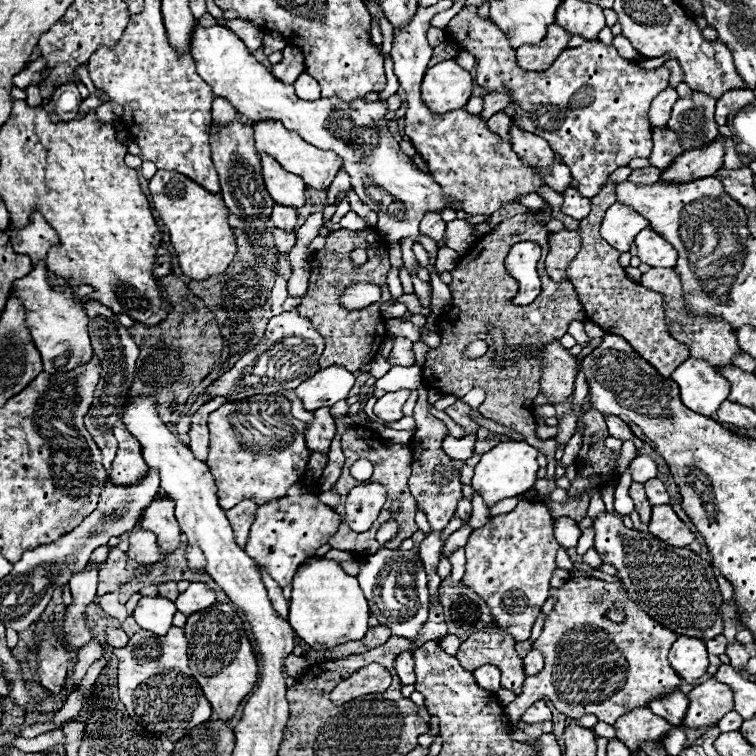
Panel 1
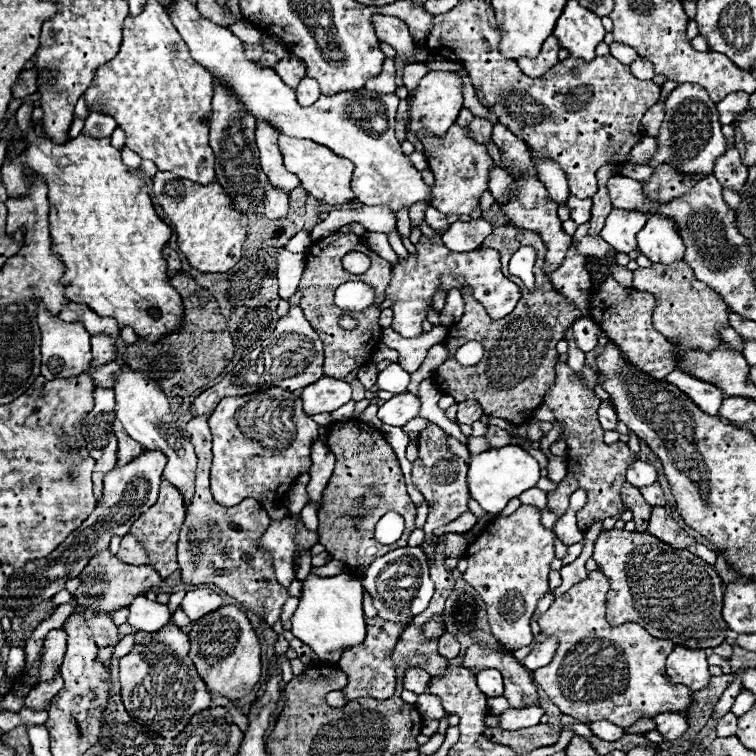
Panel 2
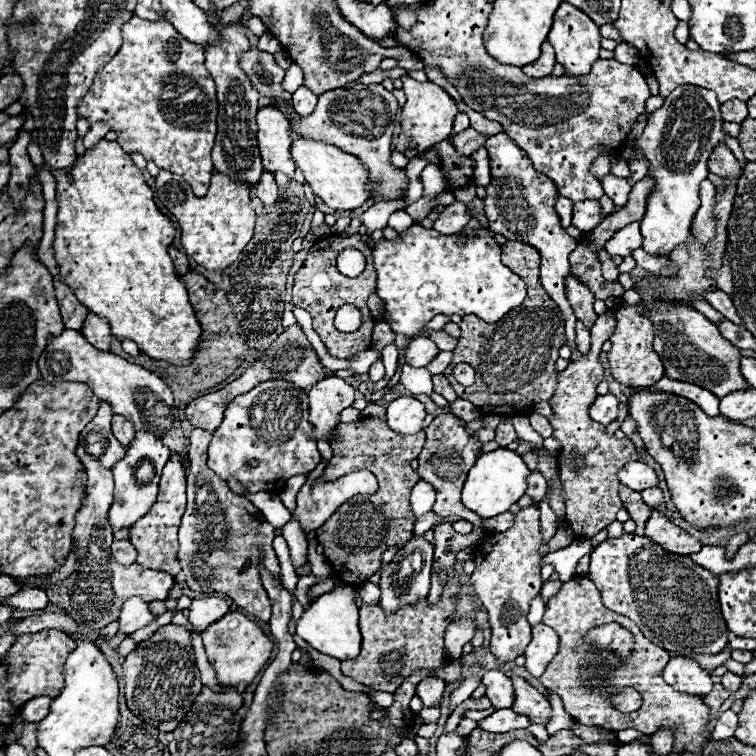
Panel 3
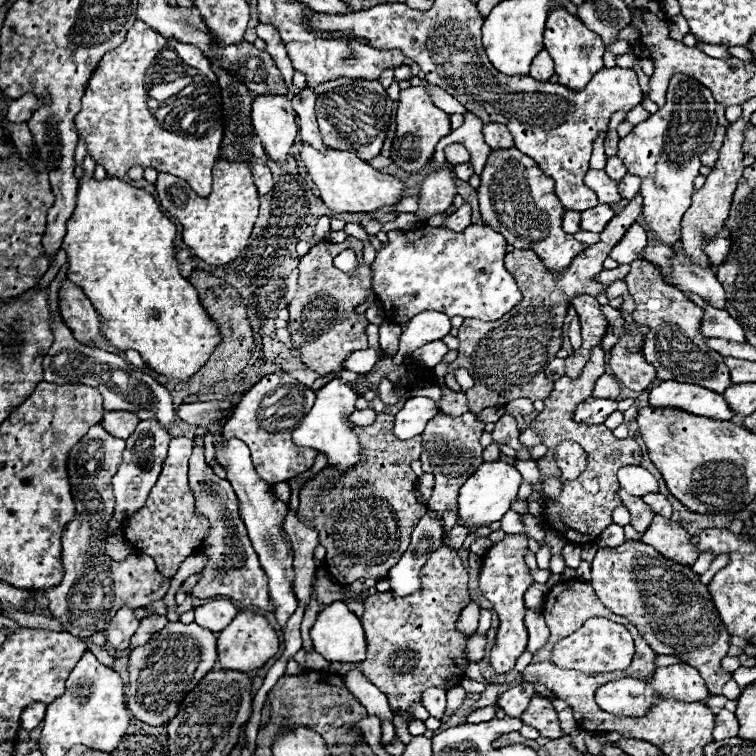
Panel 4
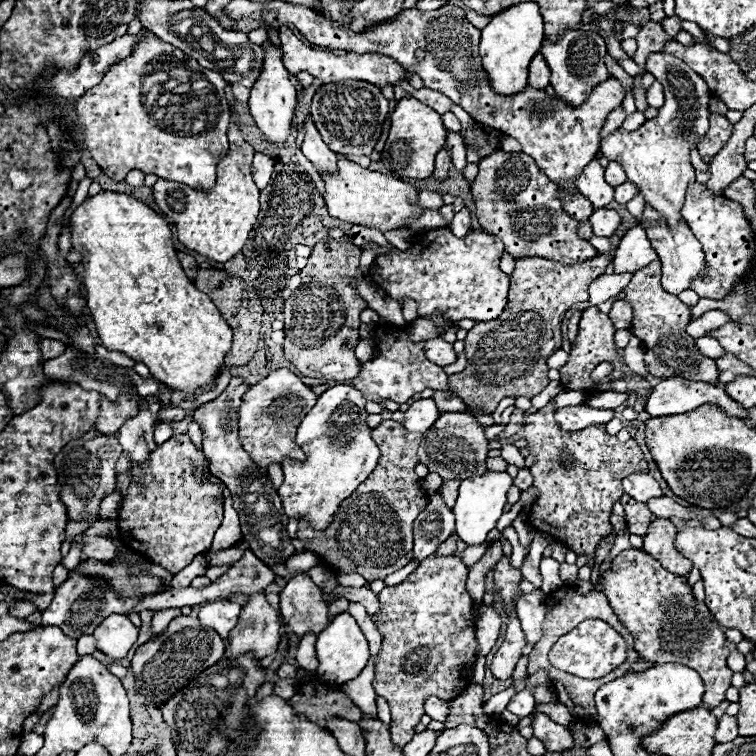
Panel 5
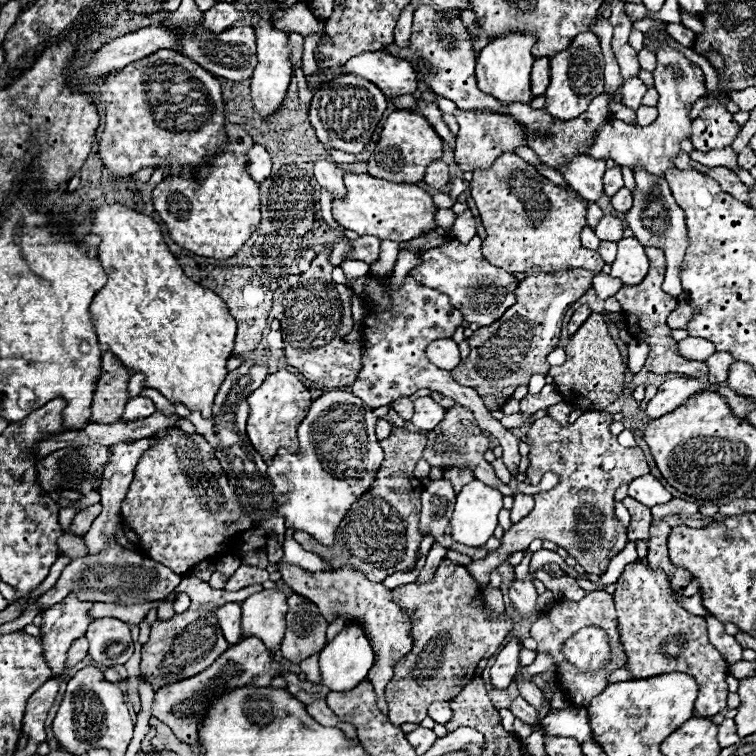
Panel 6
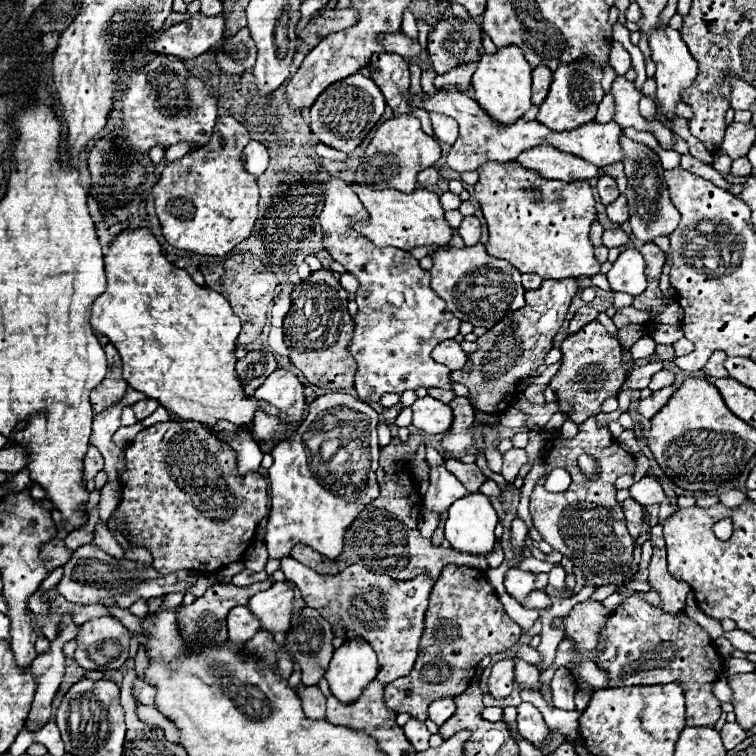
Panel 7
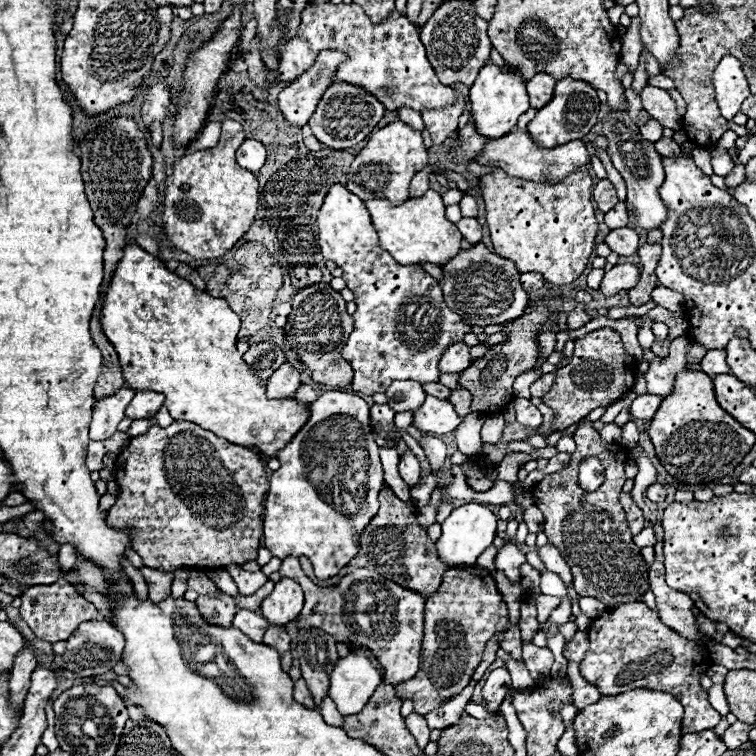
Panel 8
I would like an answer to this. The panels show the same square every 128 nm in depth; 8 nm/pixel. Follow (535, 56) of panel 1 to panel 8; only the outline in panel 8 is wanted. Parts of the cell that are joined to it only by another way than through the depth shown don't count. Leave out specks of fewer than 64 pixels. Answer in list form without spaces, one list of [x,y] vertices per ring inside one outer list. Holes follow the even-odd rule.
[[[538,72],[532,80],[528,80],[528,94],[530,94],[530,106],[532,108],[542,108],[546,106],[546,102],[550,102],[552,94],[554,94],[554,78],[550,74]]]

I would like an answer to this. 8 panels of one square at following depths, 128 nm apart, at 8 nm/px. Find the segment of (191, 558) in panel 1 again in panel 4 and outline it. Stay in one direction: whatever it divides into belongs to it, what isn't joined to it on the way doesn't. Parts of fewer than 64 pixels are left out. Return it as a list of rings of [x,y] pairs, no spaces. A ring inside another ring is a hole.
[[[194,438],[194,450],[190,456],[188,484],[194,494],[194,508],[198,516],[208,520],[206,536],[200,548],[194,554],[204,554],[208,558],[206,566],[198,572],[200,580],[194,584],[192,594],[198,598],[228,596],[244,606],[256,606],[262,612],[268,612],[268,582],[266,574],[258,564],[258,556],[246,536],[246,526],[240,518],[240,502],[228,480],[220,480],[214,470],[204,460],[204,438]]]

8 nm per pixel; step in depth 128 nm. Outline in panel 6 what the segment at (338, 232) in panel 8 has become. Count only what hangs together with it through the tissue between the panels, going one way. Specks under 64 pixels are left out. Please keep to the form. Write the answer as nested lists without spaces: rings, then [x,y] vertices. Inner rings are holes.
[[[322,156],[314,162],[314,178],[322,188],[326,188],[332,194],[332,198],[340,198],[346,192],[342,182],[342,170],[330,158]],[[364,235],[352,240],[352,254],[348,260],[362,260],[366,264],[374,264],[380,254],[380,240],[374,236]],[[410,276],[406,278],[406,284],[396,292],[388,288],[388,278],[382,278],[380,284],[388,290],[388,294],[394,302],[394,308],[382,310],[376,304],[366,304],[368,310],[366,310],[366,320],[364,320],[364,330],[362,330],[362,340],[364,340],[362,370],[356,378],[356,382],[352,384],[352,392],[358,398],[362,398],[362,402],[366,402],[370,408],[392,404],[392,402],[396,402],[404,396],[410,396],[422,388],[430,388],[434,392],[446,394],[456,404],[466,406],[472,412],[480,430],[486,430],[494,438],[500,440],[504,464],[508,466],[508,470],[512,474],[518,474],[518,464],[520,464],[518,438],[514,434],[510,434],[510,430],[506,430],[496,418],[490,416],[490,410],[484,406],[484,402],[476,390],[454,382],[450,372],[436,368],[424,354],[426,346],[434,338],[450,338],[454,334],[454,330],[462,322],[462,314],[450,306],[448,296],[442,296],[440,292],[422,286],[420,282],[416,282]]]

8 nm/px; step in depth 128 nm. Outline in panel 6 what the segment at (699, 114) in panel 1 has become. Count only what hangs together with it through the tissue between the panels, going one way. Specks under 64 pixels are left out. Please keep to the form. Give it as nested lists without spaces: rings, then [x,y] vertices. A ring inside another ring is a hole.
[[[664,46],[656,52],[656,58],[658,58],[658,66],[654,70],[654,80],[656,80],[654,86],[660,94],[658,118],[648,126],[630,126],[624,124],[622,120],[610,120],[606,128],[598,132],[598,138],[590,146],[590,156],[598,160],[610,158],[618,166],[628,166],[630,170],[642,168],[652,176],[664,178],[666,170],[676,168],[672,160],[680,152],[680,142],[690,140],[692,136],[690,108],[698,98],[706,96],[706,88],[704,88],[702,70],[694,62],[690,62],[682,52]]]

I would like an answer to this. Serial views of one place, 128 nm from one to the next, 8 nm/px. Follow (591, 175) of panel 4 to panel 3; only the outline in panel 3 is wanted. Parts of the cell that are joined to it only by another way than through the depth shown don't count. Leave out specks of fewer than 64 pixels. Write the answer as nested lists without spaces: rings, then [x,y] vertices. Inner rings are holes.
[[[608,174],[606,178],[600,178],[600,182],[604,188],[604,194],[610,196],[616,202],[616,206],[624,206],[628,202],[628,194],[632,190],[632,184],[626,178],[618,178],[614,174]]]

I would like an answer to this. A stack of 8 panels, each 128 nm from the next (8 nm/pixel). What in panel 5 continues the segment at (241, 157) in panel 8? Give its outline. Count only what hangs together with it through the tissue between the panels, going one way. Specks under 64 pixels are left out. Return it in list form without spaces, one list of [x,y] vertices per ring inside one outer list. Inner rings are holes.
[[[256,152],[256,154],[254,154],[252,178],[254,178],[254,182],[256,182],[256,186],[258,186],[260,190],[268,186],[268,182],[270,182],[270,176],[272,176],[272,166],[274,166],[272,158],[268,158],[268,156],[260,154],[260,152]]]

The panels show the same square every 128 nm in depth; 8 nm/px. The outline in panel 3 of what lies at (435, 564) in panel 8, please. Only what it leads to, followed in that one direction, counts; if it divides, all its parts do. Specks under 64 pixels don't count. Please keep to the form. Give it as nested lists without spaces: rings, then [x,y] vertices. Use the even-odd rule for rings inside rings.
[[[362,418],[358,422],[338,424],[336,440],[330,444],[334,456],[324,472],[324,480],[334,482],[356,470],[370,470],[378,478],[378,490],[374,494],[350,498],[316,530],[334,576],[344,582],[364,584],[378,572],[386,548],[394,544],[402,546],[412,538],[416,518],[408,498],[420,478],[416,470],[410,468],[410,460],[418,458],[424,446],[424,430],[418,434],[399,434],[386,426],[386,418]]]

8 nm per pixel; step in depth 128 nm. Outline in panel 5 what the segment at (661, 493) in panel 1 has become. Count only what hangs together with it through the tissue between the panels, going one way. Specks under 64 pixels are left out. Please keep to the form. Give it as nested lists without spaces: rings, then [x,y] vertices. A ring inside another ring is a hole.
[[[658,496],[658,498],[650,498],[646,502],[646,506],[652,510],[652,514],[656,518],[672,518],[672,516],[678,516],[678,518],[692,518],[694,514],[688,512],[686,508],[682,508],[680,504],[676,504],[672,498],[668,496]]]

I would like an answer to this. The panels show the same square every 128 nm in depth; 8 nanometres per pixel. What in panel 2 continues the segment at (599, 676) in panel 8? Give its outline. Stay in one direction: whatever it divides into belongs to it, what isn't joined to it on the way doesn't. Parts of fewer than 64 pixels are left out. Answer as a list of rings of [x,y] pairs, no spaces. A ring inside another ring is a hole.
[[[624,528],[602,530],[594,542],[592,556],[606,578],[610,578],[610,592],[606,598],[606,618],[618,626],[624,622],[638,622],[656,638],[672,640],[676,646],[712,648],[726,640],[726,622],[722,620],[722,580],[718,572],[688,550],[678,550],[646,532],[628,532]]]

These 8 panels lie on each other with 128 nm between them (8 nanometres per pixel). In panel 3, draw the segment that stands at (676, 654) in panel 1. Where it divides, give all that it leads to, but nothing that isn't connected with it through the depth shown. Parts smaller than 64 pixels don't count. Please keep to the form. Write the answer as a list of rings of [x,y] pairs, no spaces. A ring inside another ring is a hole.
[[[672,656],[664,668],[664,680],[676,690],[706,696],[712,690],[712,676],[698,666],[696,660],[686,656]]]

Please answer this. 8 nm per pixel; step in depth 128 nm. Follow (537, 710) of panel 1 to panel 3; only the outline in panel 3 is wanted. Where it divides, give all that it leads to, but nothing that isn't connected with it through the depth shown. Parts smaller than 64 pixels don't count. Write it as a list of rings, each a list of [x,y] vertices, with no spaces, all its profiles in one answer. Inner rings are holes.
[[[502,708],[496,710],[494,714],[490,714],[488,718],[478,722],[478,728],[486,730],[486,732],[510,732],[510,730],[520,730],[520,728],[528,728],[532,722],[528,716],[524,714],[516,714],[512,712],[512,708]]]

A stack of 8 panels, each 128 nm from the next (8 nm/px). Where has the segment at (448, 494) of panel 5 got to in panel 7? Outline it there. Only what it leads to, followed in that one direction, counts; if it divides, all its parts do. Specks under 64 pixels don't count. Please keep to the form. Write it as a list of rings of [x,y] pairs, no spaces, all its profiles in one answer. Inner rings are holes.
[[[446,460],[444,462],[446,470],[452,472],[460,482],[462,486],[468,490],[468,492],[474,492],[474,490],[480,490],[480,486],[484,484],[486,476],[482,474],[482,470],[476,466],[476,464],[464,464],[464,462],[454,462],[454,460]]]

